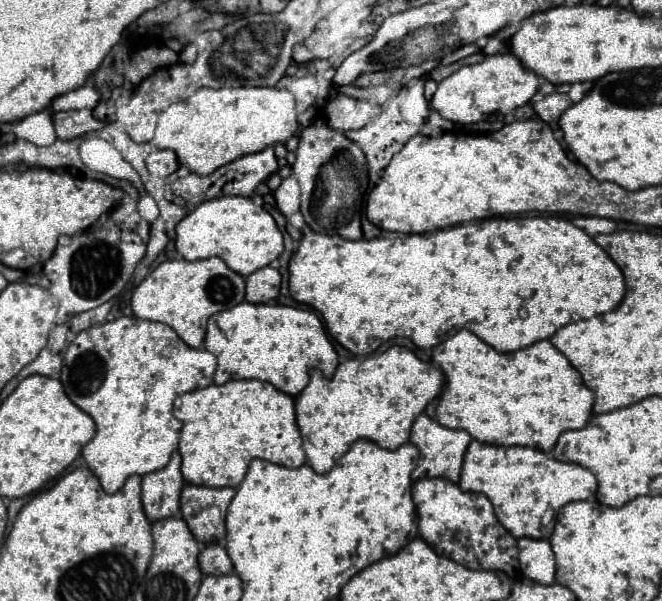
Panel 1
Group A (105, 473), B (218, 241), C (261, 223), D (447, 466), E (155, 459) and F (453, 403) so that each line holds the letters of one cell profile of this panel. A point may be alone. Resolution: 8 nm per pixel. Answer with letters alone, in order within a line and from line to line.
A E
B C
D
F

